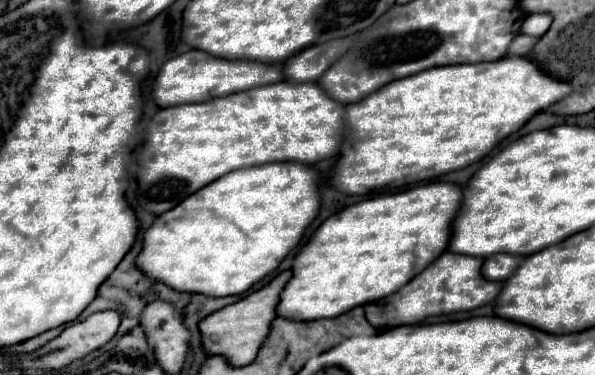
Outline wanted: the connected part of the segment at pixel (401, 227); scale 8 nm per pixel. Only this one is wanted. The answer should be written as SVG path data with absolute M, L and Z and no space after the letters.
M429 182L423 186L413 186L403 192L361 200L329 216L295 256L293 278L287 282L277 308L279 316L291 320L335 318L355 306L365 306L369 302L391 296L391 292L403 288L409 280L413 280L419 272L423 272L447 250L453 220L459 212L461 200L463 186L453 182Z

